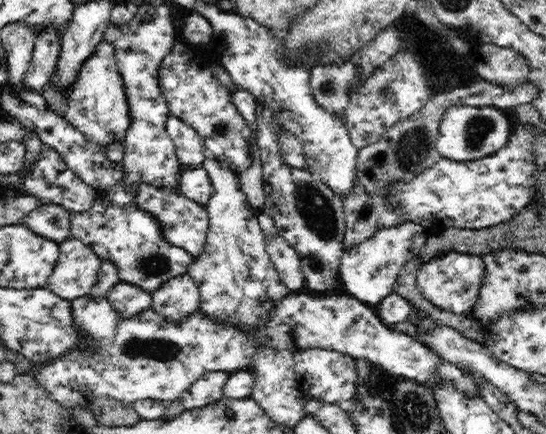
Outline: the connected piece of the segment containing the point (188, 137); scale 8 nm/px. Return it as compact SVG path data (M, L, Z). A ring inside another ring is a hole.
M171 114L167 117L165 129L173 140L180 165L202 169L202 164L206 162L206 156L209 154L197 129Z

